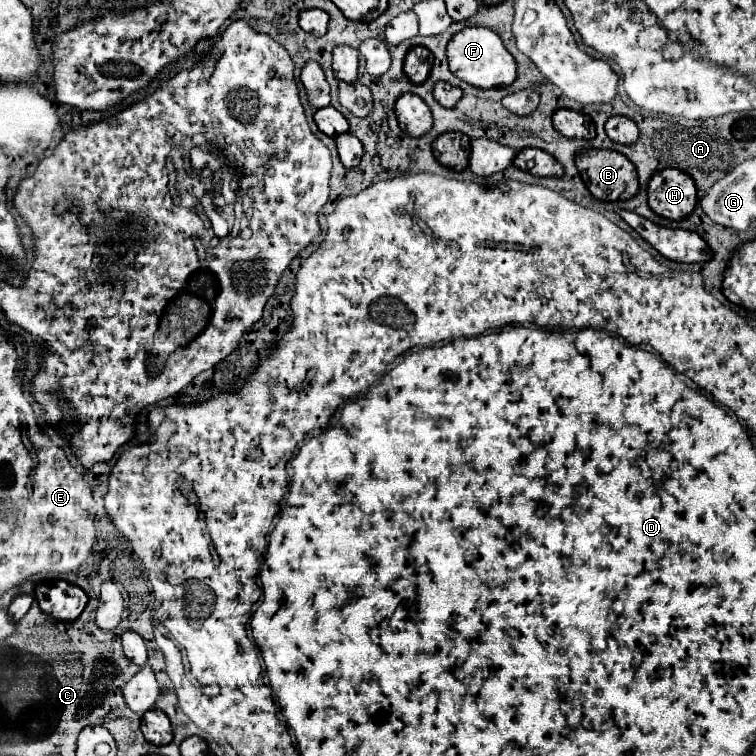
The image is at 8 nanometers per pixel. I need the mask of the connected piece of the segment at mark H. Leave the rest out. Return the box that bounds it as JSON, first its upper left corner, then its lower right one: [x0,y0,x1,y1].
[649,168,697,220]

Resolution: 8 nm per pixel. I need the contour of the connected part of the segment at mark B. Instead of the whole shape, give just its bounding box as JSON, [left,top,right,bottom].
[575,150,639,200]

